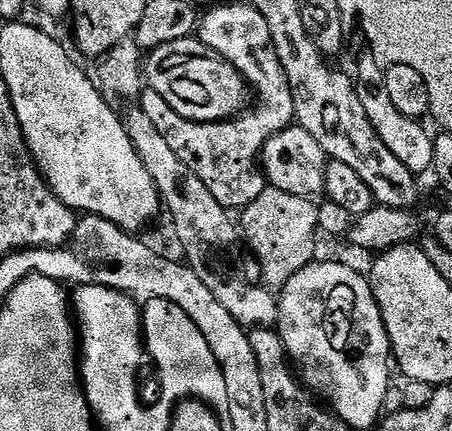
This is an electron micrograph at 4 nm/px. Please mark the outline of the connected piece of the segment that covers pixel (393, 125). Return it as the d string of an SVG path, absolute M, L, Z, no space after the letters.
M366 52L360 55L357 74L355 73L355 83L365 114L367 114L381 141L394 156L407 166L409 171L416 174L430 171L434 165L436 155L434 137L425 126L420 125L422 123L418 119L397 111L392 94L390 94L387 87L381 84L386 76L386 69L376 65L374 59Z

